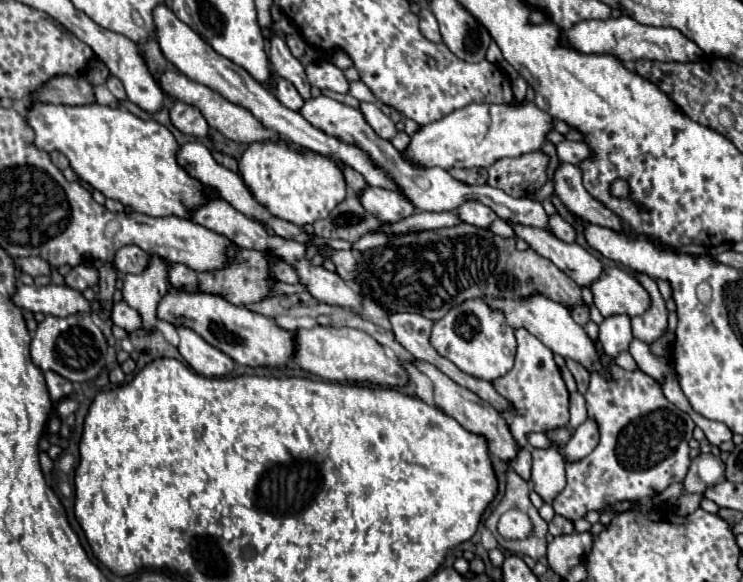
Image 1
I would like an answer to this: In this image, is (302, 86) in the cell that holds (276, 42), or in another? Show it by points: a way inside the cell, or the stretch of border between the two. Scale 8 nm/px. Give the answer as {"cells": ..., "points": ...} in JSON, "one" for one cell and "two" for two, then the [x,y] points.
{"cells":"one","points":[[273,49],[283,70],[297,82]]}

